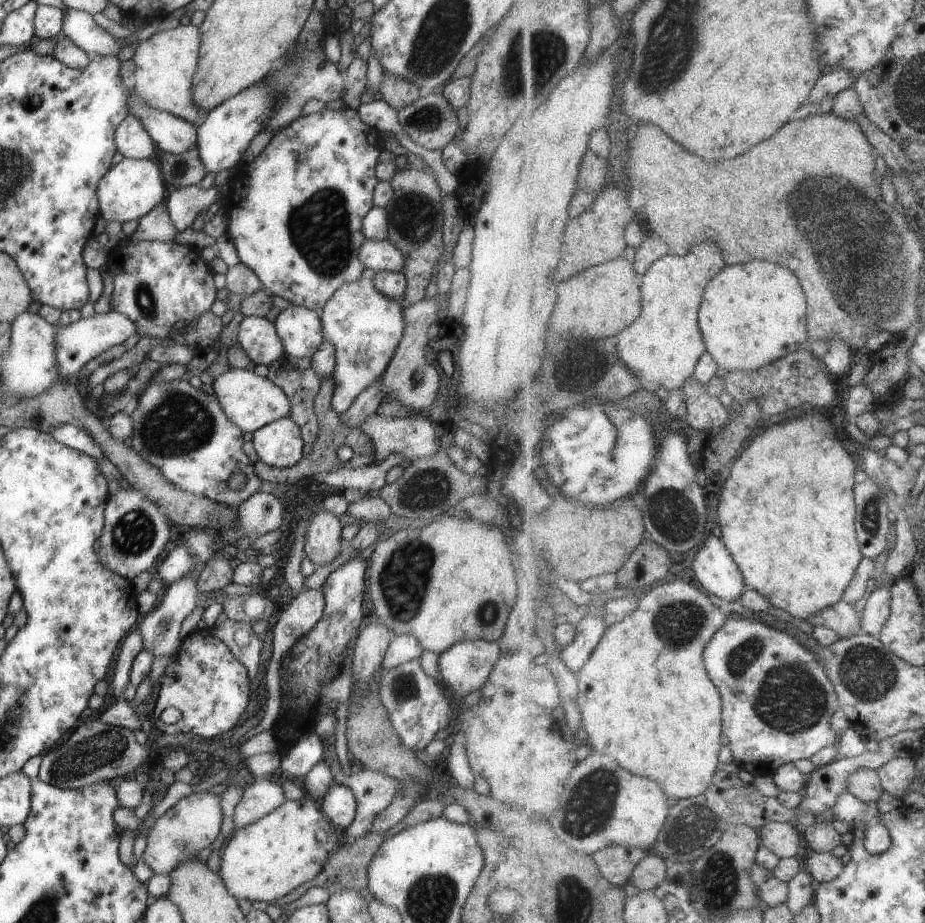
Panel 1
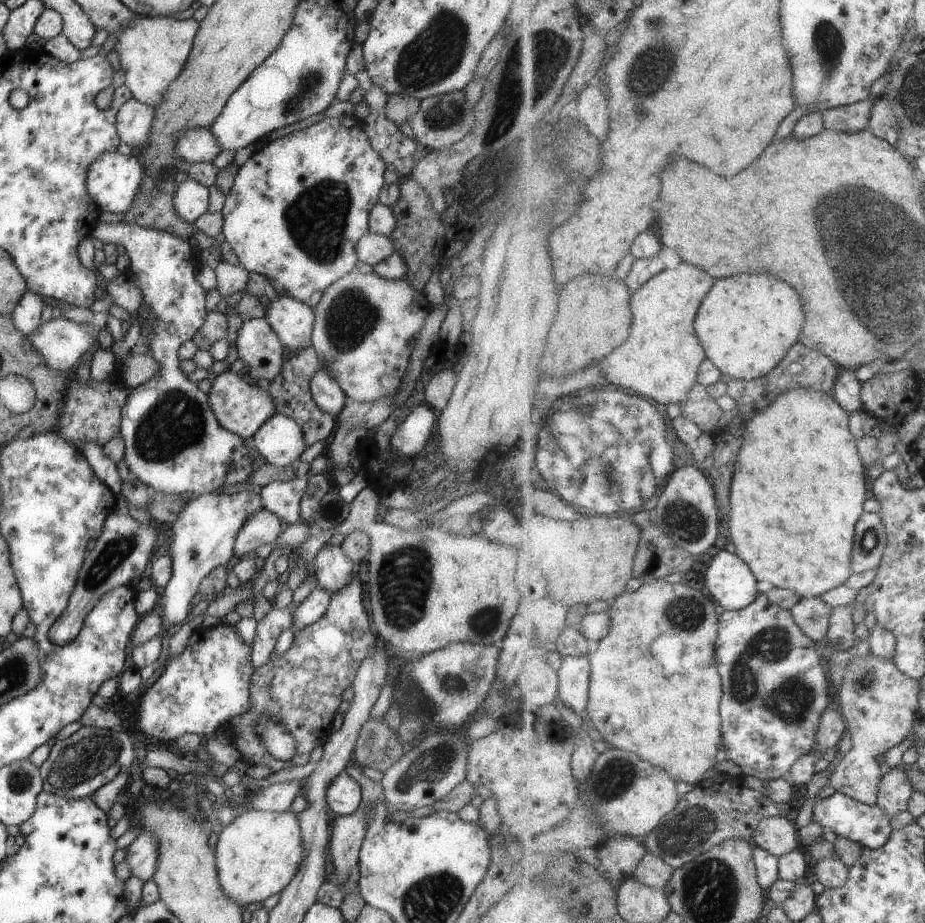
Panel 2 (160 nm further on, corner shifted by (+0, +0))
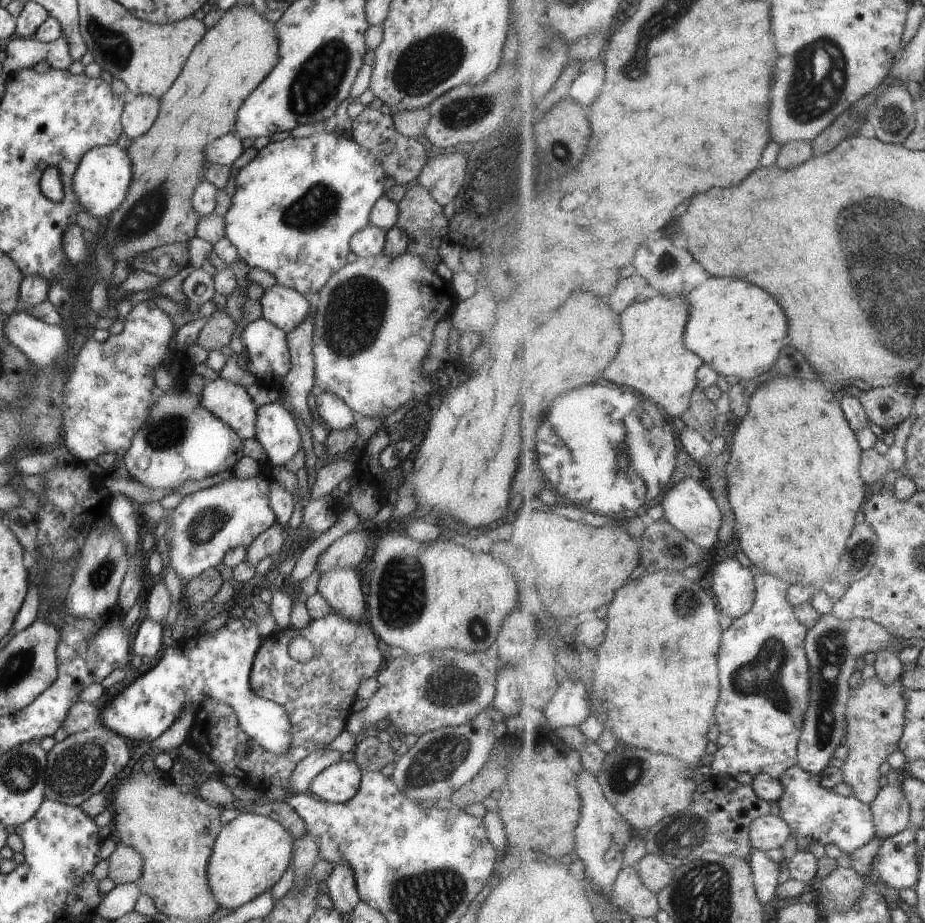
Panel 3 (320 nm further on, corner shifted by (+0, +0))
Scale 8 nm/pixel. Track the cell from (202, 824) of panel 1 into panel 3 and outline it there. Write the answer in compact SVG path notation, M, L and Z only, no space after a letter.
M117 844L108 857L109 877L115 885L133 883L141 874L142 858L131 847Z

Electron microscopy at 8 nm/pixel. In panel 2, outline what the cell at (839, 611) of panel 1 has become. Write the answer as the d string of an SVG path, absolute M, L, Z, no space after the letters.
M811 597L802 598L790 611L805 634L817 642L828 634L832 610L819 597Z

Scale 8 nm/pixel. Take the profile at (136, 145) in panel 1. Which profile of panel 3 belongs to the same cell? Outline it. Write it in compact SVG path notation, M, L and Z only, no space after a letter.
M147 93L130 96L126 100L121 111L120 123L129 140L138 137L153 124L158 108L158 100Z

